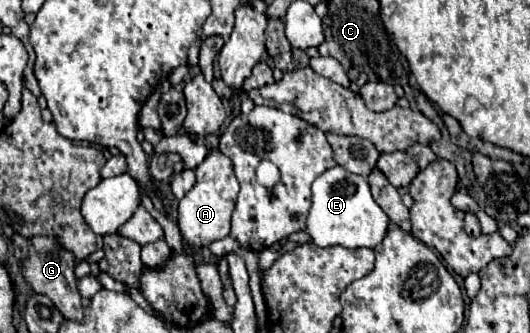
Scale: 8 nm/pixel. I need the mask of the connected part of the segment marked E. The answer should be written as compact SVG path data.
M335 166L323 172L313 182L313 206L307 216L307 232L311 242L317 246L343 246L343 248L375 248L389 224L389 216L373 200L367 178L349 174L347 170Z

